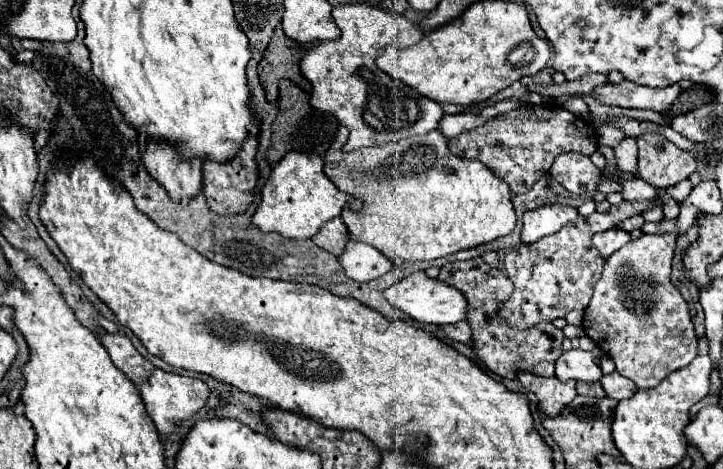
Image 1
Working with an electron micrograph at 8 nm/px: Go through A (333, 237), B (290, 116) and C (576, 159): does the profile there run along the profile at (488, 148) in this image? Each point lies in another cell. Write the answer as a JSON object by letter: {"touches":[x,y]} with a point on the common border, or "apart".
{"A":"apart","B":"apart","C":{"touches":[567,152]}}

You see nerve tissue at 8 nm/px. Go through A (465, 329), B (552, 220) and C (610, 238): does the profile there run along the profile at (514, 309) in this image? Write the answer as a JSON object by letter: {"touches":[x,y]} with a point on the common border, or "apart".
{"A":"apart","B":{"touches":[552,233]},"C":{"touches":[595,246]}}

